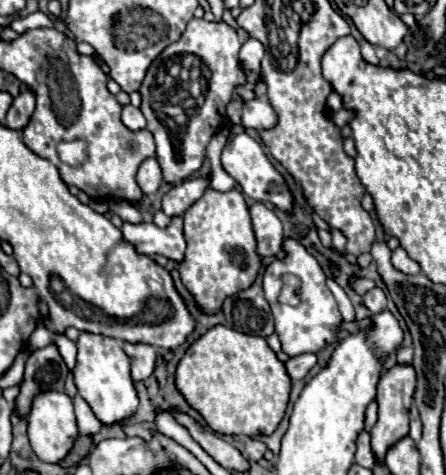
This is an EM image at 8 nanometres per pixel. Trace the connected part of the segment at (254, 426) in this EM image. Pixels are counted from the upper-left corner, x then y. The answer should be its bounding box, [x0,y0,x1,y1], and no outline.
[175,325,291,435]

